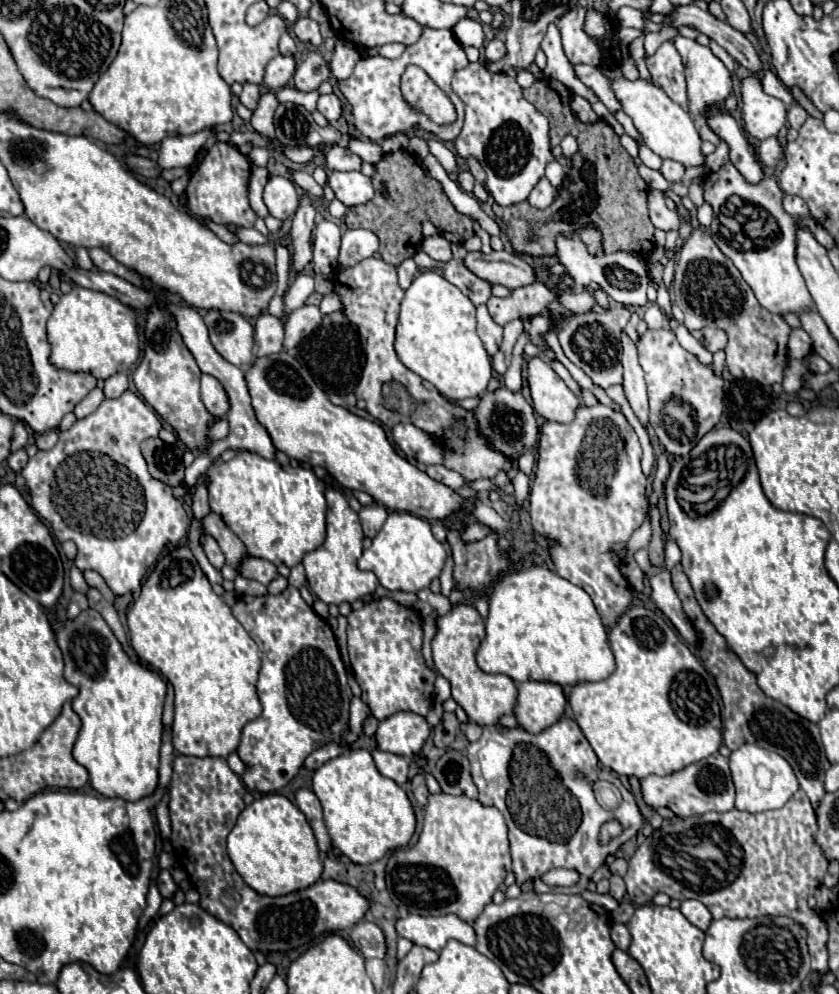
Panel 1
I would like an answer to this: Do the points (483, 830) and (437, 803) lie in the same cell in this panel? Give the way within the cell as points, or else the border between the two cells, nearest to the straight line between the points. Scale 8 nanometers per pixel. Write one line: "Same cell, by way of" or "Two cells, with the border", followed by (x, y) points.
Same cell, by way of (458, 820)

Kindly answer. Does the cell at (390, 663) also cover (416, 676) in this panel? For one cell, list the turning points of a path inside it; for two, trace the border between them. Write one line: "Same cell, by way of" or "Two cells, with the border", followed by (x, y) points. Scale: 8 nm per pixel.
Same cell, by way of (403, 671)

